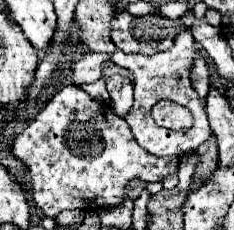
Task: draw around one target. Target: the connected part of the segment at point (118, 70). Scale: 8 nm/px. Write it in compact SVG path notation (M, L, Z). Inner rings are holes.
M105 61L105 65L103 65L103 77L105 77L105 79L109 79L111 75L115 74L123 75L130 81L134 82L134 77L128 69L115 65L113 61Z

